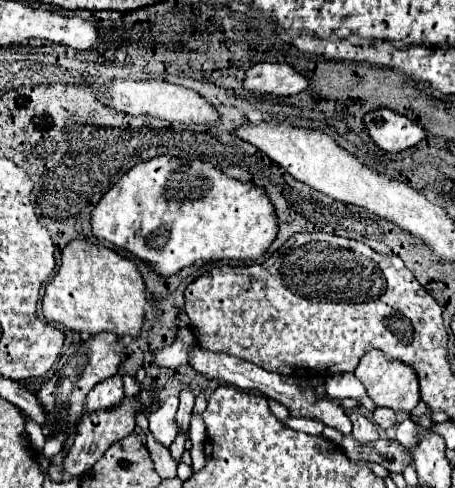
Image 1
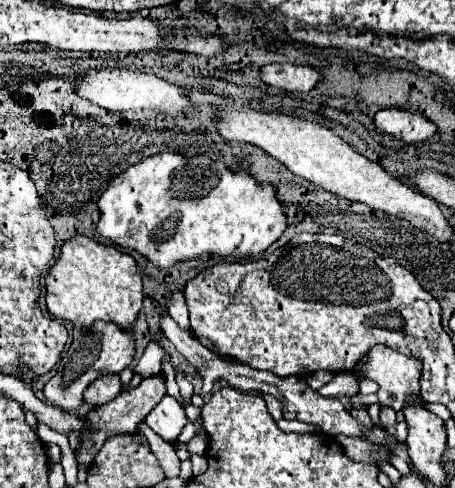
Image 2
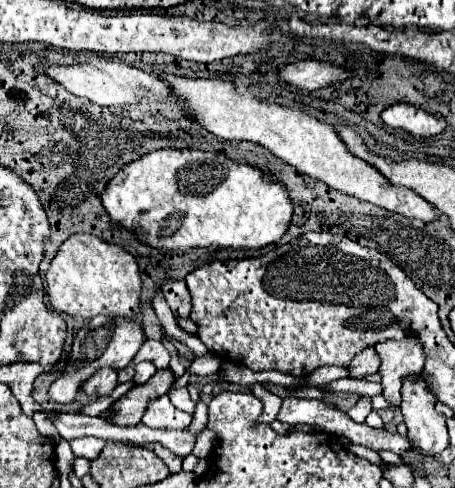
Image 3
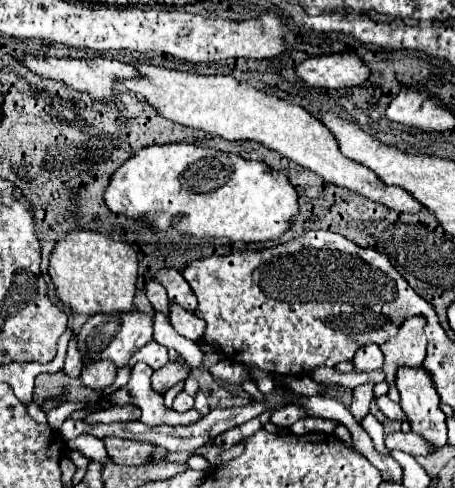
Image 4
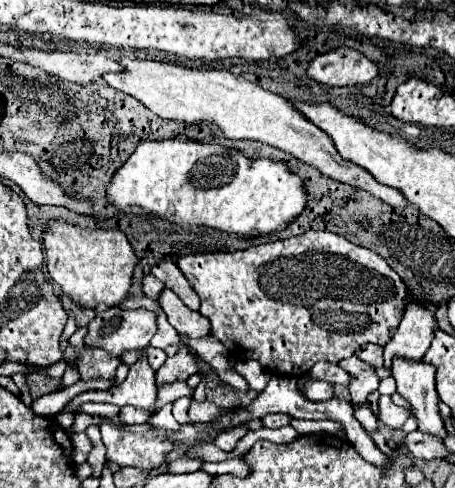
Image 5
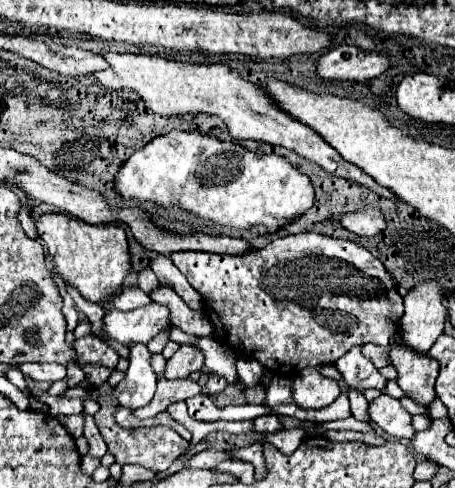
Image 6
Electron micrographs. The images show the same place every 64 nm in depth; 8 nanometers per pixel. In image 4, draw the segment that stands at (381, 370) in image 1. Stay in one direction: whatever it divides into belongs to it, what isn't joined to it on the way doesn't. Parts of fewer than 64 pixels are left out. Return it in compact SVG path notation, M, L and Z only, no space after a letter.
M412 316L412 320L406 320L406 324L400 328L396 338L390 338L388 342L380 344L380 350L384 354L384 372L388 382L388 398L398 402L400 394L396 388L396 372L402 366L420 368L426 358L426 336L424 336L424 318Z

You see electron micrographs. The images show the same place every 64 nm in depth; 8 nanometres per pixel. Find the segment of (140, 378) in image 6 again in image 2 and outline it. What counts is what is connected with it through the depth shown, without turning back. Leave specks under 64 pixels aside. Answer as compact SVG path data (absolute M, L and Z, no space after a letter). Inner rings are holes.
M150 342L150 344L146 346L144 356L142 356L140 362L136 364L136 372L140 372L144 378L148 378L148 376L152 376L152 374L158 374L160 368L162 368L162 364L164 364L166 360L170 360L170 354L168 354L158 342ZM166 394L162 402L146 416L146 424L162 436L164 442L172 444L172 440L178 438L182 428L186 426L188 418L184 414L184 408L180 406L175 398Z

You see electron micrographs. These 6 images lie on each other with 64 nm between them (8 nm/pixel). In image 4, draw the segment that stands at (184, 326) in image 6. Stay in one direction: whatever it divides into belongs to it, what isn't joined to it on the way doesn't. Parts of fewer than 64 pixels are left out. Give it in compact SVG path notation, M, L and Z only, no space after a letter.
M170 304L170 324L174 326L174 330L178 334L182 334L182 336L186 336L188 340L194 340L194 342L198 342L204 334L202 318L194 316L192 312L182 310L176 304Z

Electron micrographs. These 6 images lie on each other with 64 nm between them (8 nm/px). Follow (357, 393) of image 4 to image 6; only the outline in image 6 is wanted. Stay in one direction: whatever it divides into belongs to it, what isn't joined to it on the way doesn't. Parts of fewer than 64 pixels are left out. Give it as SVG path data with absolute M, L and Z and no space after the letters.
M352 348L352 352L348 352L348 356L342 356L336 362L336 368L342 372L348 388L354 388L362 394L368 388L386 386L386 378L380 376L380 372L374 368L374 364L360 354L360 348Z

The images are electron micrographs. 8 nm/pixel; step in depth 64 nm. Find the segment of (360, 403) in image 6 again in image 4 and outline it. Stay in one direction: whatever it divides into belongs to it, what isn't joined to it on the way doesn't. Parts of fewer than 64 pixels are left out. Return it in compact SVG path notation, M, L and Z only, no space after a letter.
M368 413L364 416L364 420L361 420L360 424L372 438L375 449L380 452L380 454L386 454L386 456L388 456L390 450L388 450L384 444L383 425L377 418L371 413Z

